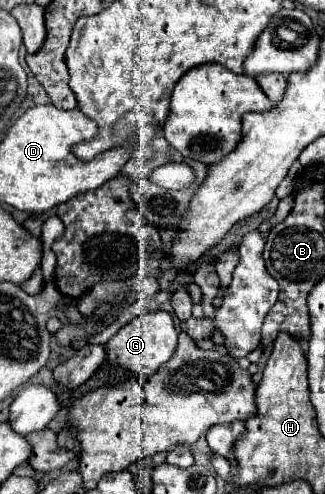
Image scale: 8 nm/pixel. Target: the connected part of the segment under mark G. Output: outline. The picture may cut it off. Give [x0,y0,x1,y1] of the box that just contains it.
[105,310,177,376]

